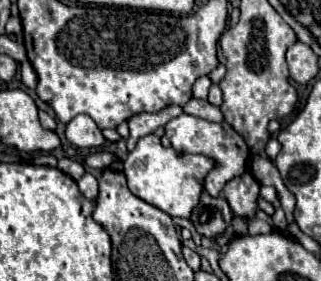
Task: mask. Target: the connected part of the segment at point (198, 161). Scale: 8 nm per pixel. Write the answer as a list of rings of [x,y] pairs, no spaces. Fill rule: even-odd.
[[[144,135],[136,141],[136,149],[128,153],[124,161],[124,175],[130,191],[142,201],[162,209],[172,217],[190,217],[190,211],[198,205],[198,197],[204,191],[204,177],[212,169],[212,159],[204,155],[178,155],[172,147],[162,147],[160,139]]]

